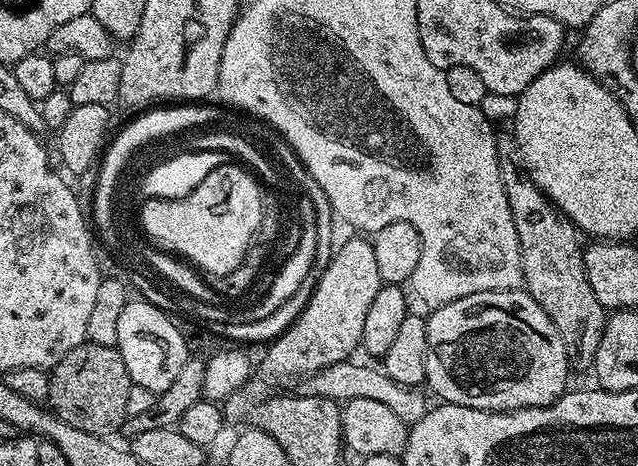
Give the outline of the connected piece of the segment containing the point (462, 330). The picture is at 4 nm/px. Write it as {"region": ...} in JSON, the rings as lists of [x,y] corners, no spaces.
{"region":[[[525,289],[476,292],[472,296],[464,296],[460,300],[452,300],[448,304],[431,309],[429,313],[426,318],[428,352],[426,353],[425,385],[427,387],[431,386],[442,397],[439,399],[443,403],[451,402],[457,406],[467,406],[477,410],[523,410],[524,408],[536,408],[537,406],[551,406],[557,398],[567,393],[568,385],[566,386],[566,381],[570,378],[572,367],[570,357],[566,354],[564,340],[560,336],[560,332],[556,332],[556,324],[552,324],[548,312],[544,312],[544,308],[540,308],[540,304],[536,304],[536,300],[532,300],[532,296],[527,294]]]}

